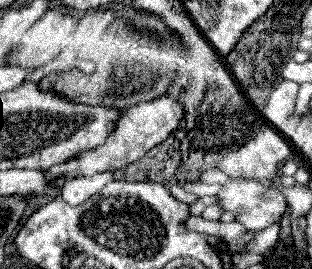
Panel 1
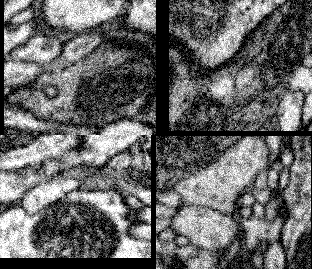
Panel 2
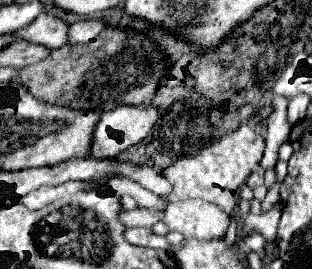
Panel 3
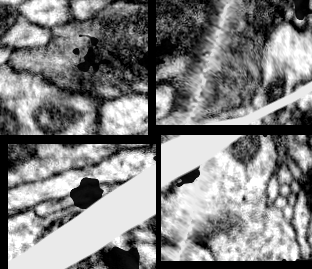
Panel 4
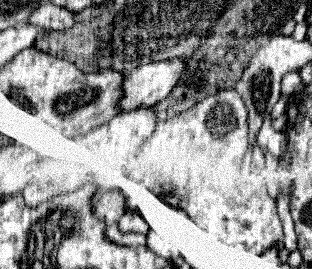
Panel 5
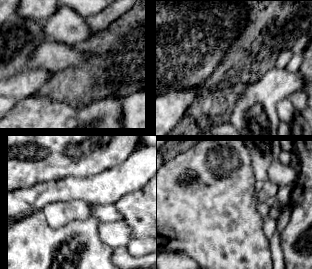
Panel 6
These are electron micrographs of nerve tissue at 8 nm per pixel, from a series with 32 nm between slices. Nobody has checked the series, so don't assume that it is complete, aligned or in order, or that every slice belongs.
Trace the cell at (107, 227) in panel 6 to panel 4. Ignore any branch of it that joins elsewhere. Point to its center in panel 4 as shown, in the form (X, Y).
(147, 255)

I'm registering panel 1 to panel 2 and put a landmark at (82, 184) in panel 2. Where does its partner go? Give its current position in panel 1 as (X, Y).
(123, 175)

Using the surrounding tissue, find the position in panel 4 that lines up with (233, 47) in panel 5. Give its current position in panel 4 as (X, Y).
(236, 44)

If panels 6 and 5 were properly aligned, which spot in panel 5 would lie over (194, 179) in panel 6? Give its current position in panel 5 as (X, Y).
(192, 139)

